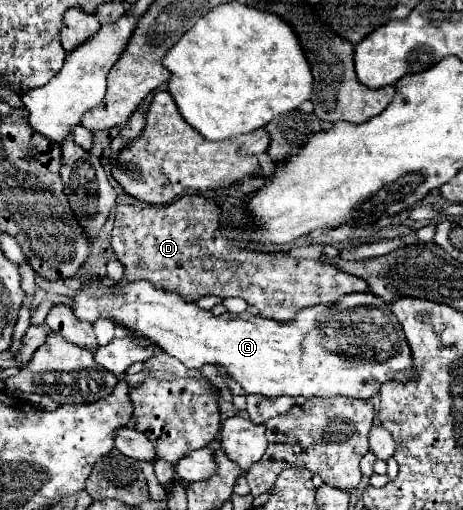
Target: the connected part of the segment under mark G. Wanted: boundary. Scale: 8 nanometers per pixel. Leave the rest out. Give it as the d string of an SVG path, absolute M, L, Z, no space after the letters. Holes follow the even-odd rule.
M86 275L86 281L82 285L82 289L76 293L76 297L72 299L72 303L68 305L76 317L76 321L86 321L86 323L96 323L98 319L108 319L112 321L114 325L118 327L124 327L124 329L130 329L134 331L138 337L144 337L148 339L152 345L156 345L158 349L162 349L166 355L178 359L180 363L184 363L188 369L202 369L202 365L220 365L226 369L226 373L236 381L240 383L246 393L260 393L260 395L266 395L266 397L278 397L278 395L290 395L290 397L334 397L334 395L344 395L344 397L356 397L356 399L372 399L378 395L380 391L380 385L386 383L386 381L408 381L408 375L412 375L412 361L410 361L410 347L404 339L404 333L402 333L402 327L398 323L398 319L392 315L390 307L376 295L372 295L370 291L366 293L354 293L358 295L358 303L354 305L348 305L342 297L342 303L338 305L314 305L314 307L306 307L306 309L300 309L292 321L286 321L286 323L278 323L274 319L266 319L266 317L260 317L260 315L252 315L248 311L236 315L236 313L222 313L222 315L212 315L210 311L204 311L200 309L196 303L190 303L186 301L182 295L174 293L174 291L166 291L166 289L156 289L150 281L134 281L134 283L126 283L126 285L106 285L102 281L100 275ZM326 325L342 325L342 353L336 353L336 351L328 351L326 347L326 341L328 341L328 333L324 335L322 327Z

